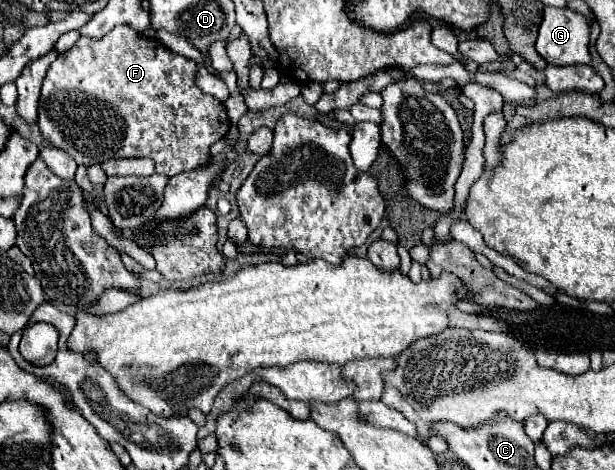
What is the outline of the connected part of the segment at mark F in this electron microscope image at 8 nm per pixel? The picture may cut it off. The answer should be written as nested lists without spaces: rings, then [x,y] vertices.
[[[116,26],[112,32],[108,32],[100,40],[88,38],[88,36],[80,38],[70,50],[66,50],[64,54],[60,54],[52,62],[50,70],[46,72],[44,86],[42,86],[40,110],[38,110],[38,126],[40,126],[44,142],[48,142],[48,144],[52,144],[52,146],[68,152],[76,160],[76,164],[82,164],[82,166],[102,164],[106,160],[112,160],[114,156],[116,158],[150,158],[156,164],[156,172],[162,172],[162,174],[166,174],[166,176],[172,178],[172,176],[176,176],[180,172],[194,170],[196,166],[198,168],[206,166],[208,160],[210,160],[210,146],[216,140],[220,140],[222,136],[228,134],[230,120],[228,120],[228,116],[224,118],[224,106],[216,98],[210,98],[208,94],[202,94],[202,90],[198,90],[198,86],[194,86],[194,62],[190,62],[188,58],[182,58],[180,54],[170,52],[158,40],[150,40],[150,38],[140,36],[138,32],[130,30],[130,26]]]

